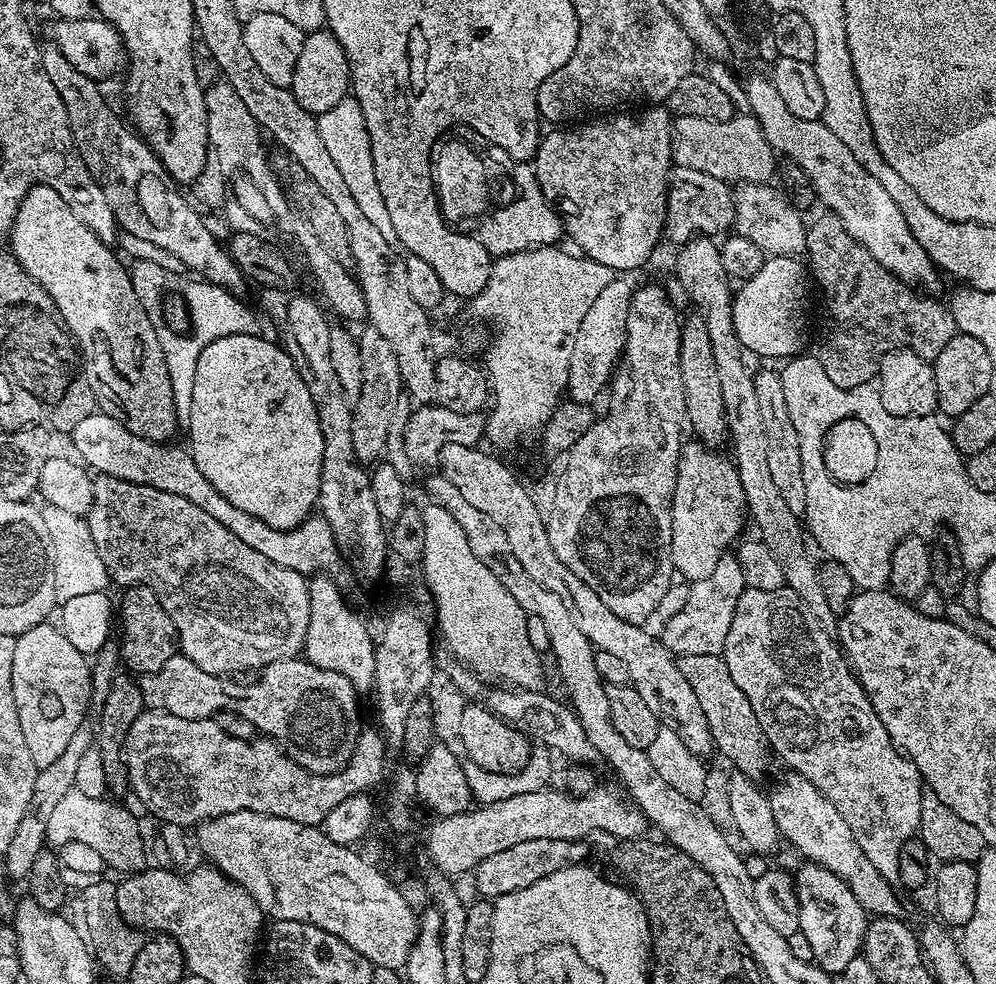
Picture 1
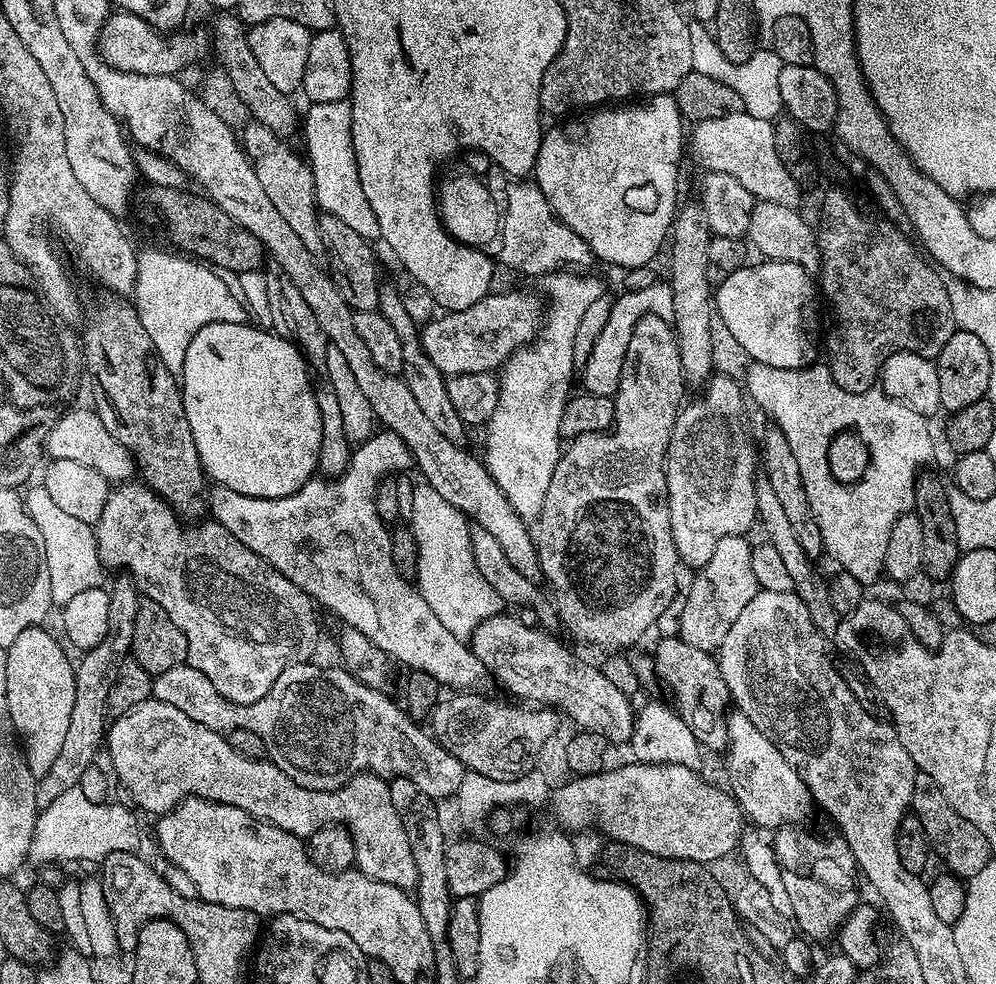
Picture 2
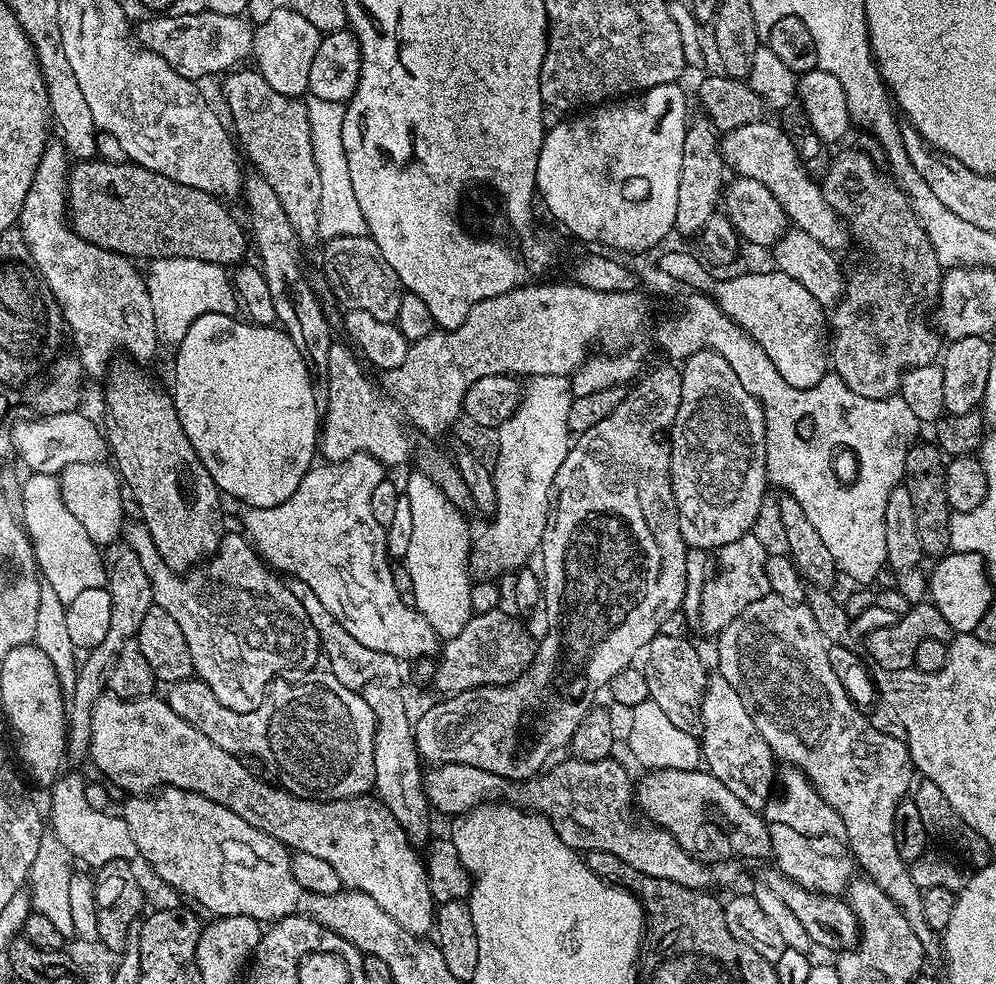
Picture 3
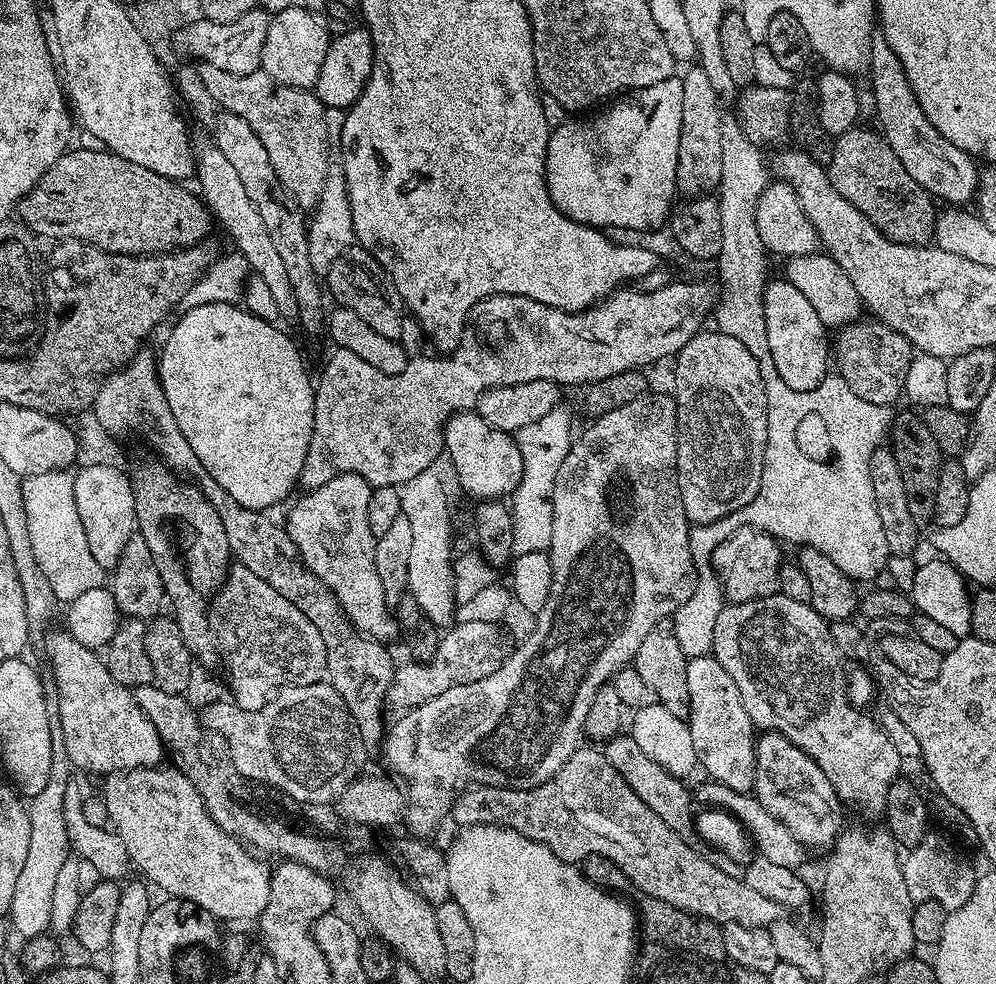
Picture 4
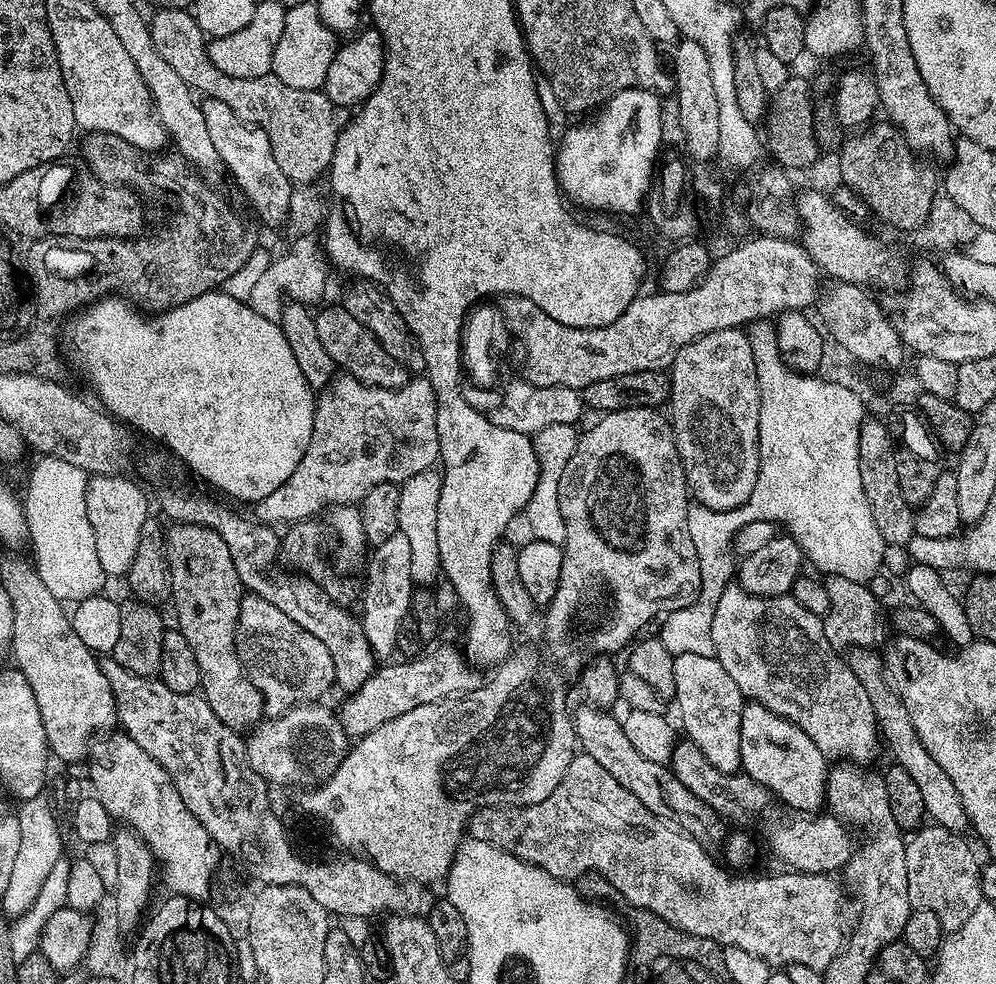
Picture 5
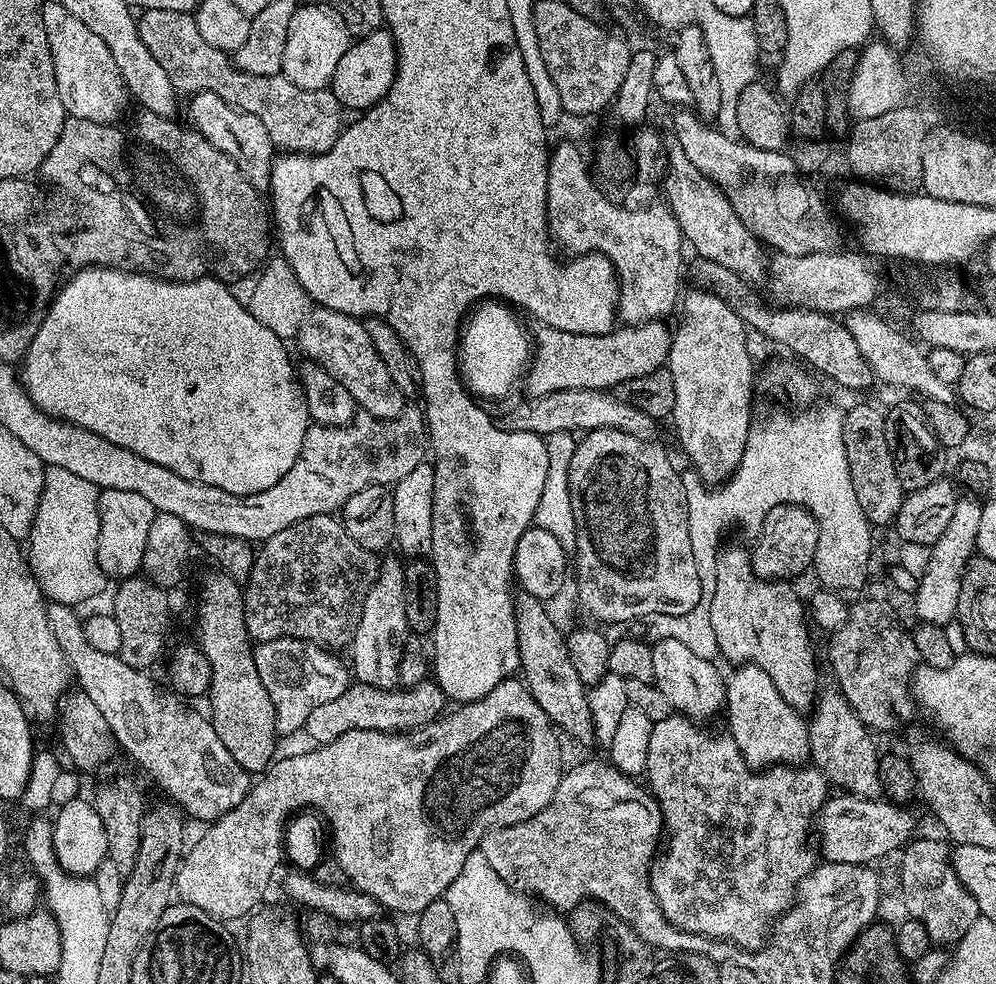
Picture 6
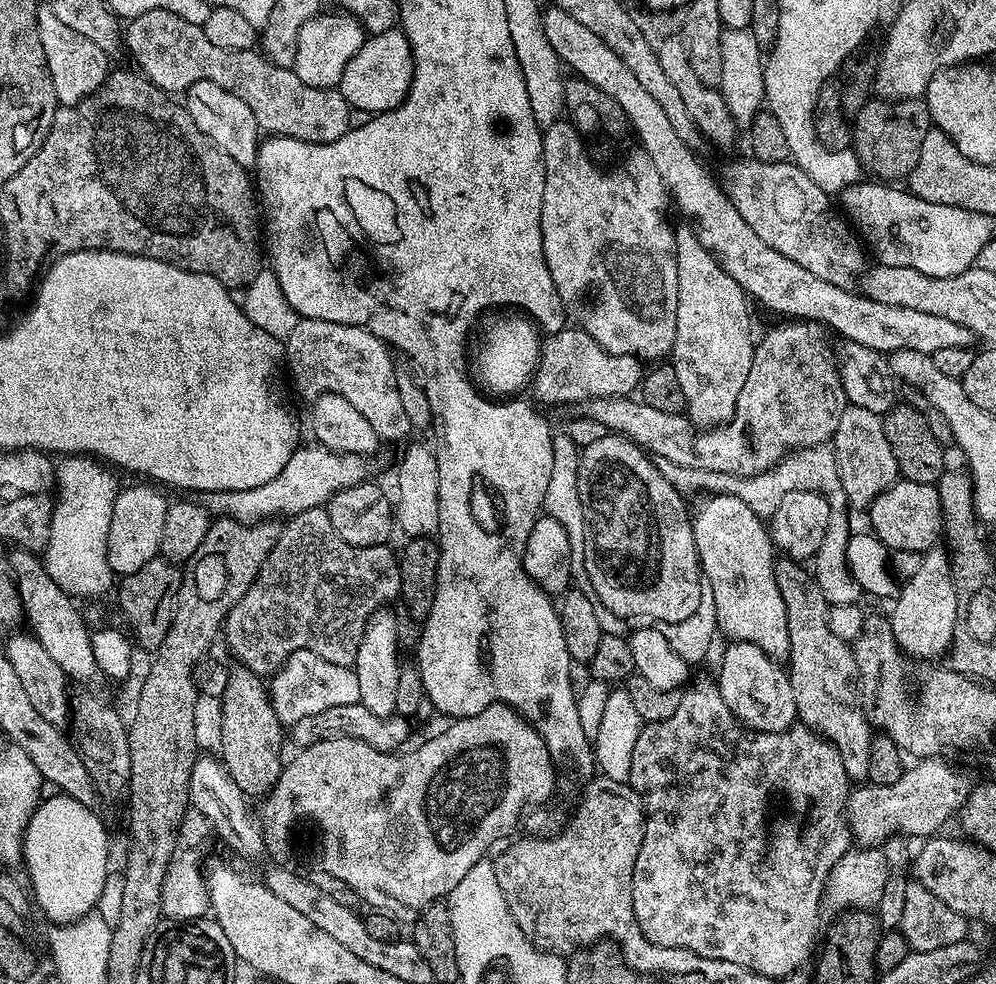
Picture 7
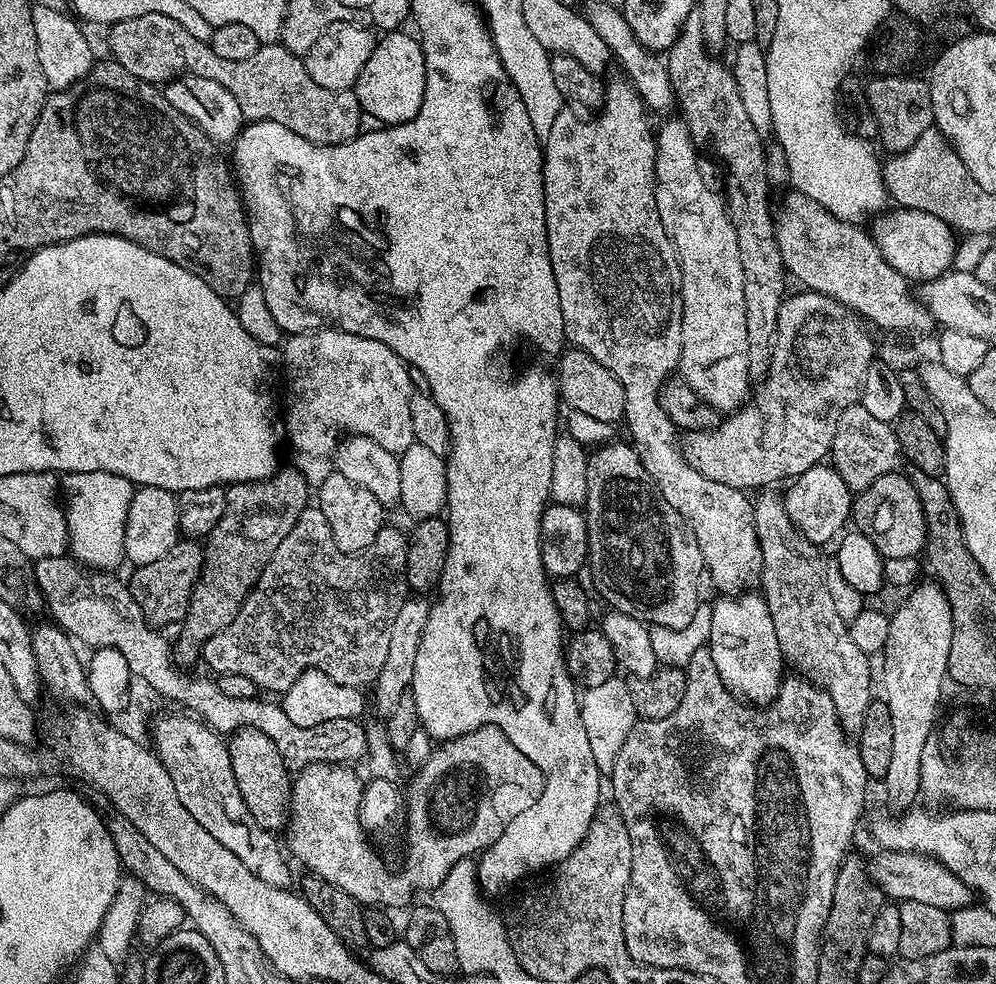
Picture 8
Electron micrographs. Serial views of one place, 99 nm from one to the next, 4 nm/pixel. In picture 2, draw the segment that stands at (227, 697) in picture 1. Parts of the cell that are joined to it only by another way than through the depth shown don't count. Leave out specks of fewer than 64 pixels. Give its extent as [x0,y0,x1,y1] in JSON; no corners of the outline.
[152,662,466,802]

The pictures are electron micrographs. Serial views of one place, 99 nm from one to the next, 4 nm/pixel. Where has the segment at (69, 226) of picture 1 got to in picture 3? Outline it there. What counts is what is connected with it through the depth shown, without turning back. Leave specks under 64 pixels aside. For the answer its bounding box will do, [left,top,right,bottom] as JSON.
[102,363,226,574]

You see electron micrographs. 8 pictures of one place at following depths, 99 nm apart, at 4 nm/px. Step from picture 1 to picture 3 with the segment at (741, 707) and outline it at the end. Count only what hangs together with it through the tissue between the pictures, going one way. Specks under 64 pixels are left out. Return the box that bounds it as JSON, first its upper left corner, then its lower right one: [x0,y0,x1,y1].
[642,634,710,737]

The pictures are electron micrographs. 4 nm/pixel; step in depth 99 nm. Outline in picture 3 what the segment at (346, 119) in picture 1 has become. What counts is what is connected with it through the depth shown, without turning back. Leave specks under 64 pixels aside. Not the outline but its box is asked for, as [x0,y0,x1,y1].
[306,95,367,242]

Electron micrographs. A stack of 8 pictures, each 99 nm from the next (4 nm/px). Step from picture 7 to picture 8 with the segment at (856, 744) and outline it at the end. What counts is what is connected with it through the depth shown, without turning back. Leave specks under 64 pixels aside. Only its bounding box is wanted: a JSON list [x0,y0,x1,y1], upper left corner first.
[754,490,874,734]

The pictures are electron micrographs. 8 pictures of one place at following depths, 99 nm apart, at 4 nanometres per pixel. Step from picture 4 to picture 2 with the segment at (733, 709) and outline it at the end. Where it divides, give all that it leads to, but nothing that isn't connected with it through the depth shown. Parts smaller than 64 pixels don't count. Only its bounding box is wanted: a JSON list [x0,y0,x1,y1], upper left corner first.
[728,710,814,830]

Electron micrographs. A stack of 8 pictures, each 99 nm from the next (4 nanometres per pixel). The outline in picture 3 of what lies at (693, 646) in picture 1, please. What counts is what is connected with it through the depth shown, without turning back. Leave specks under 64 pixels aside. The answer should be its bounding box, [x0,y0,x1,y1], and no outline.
[698,534,770,634]

